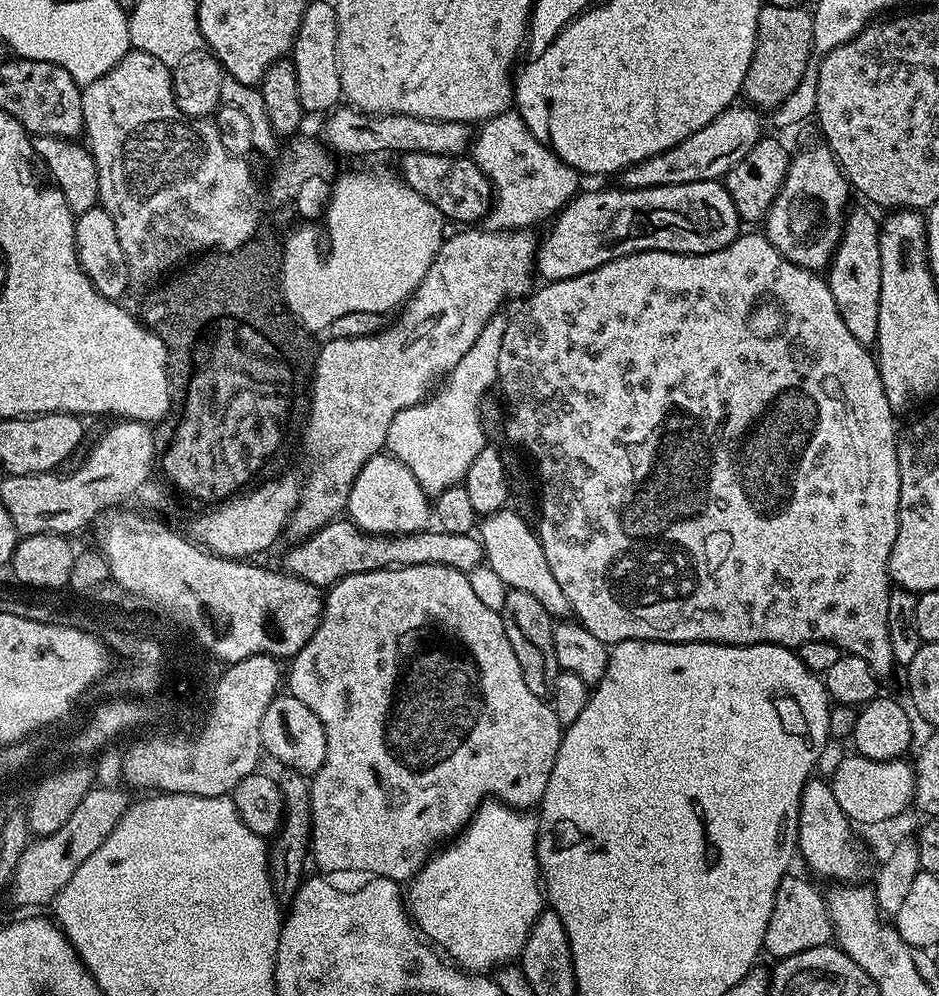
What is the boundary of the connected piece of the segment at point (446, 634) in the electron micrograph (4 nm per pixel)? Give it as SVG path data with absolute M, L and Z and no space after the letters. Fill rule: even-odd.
M423 564L422 566L406 566L405 568L383 568L373 572L363 572L362 574L350 574L342 578L331 588L327 589L324 596L324 613L320 616L318 626L306 646L298 650L296 655L291 657L290 664L292 669L286 672L286 688L291 696L298 698L302 706L314 710L318 716L318 722L322 722L322 730L326 730L326 762L317 770L315 776L311 777L310 787L312 789L312 834L310 837L310 856L314 861L316 859L317 869L320 872L337 872L338 870L366 870L379 876L385 876L397 882L411 881L412 877L424 867L429 856L437 851L445 842L451 841L462 829L465 824L471 820L473 814L479 809L480 805L489 798L495 798L512 808L521 810L532 810L539 805L540 800L546 794L546 782L550 782L550 770L554 770L556 755L560 749L560 737L562 735L562 726L554 714L551 703L526 686L522 676L522 666L518 666L518 657L514 654L514 646L510 646L510 638L506 638L504 623L500 617L499 611L492 608L476 593L476 588L471 584L469 573L459 572L450 566L434 566L433 564Z

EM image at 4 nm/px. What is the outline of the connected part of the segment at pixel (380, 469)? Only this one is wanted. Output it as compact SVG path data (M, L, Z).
M391 454L371 456L366 466L362 466L350 490L346 512L352 523L375 536L404 536L407 532L425 531L434 516L429 493L422 490L410 469Z

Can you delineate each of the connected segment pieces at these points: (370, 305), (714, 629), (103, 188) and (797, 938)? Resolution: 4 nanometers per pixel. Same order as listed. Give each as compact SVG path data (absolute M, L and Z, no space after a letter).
M348 172L342 176L332 184L332 194L322 216L324 232L328 235L328 253L320 256L320 232L316 228L300 228L289 240L283 241L284 267L280 287L284 303L300 327L312 334L328 330L342 314L356 318L361 315L359 312L399 309L422 278L426 278L426 270L430 270L446 239L446 221L438 206L430 206L430 202L426 202L422 194L410 190L403 179L395 175L375 176L372 172Z
M748 230L748 231L745 231L745 232L744 232L744 233L743 233L743 234L741 234L741 235L739 235L739 236L737 236L737 237L736 237L736 240L735 240L735 241L734 241L734 242L730 242L730 243L729 243L729 244L727 244L727 246L726 246L726 247L724 247L724 248L723 248L723 249L722 249L722 250L714 250L714 251L713 251L713 252L707 252L707 253L706 253L706 254L702 254L702 255L701 255L701 256L687 256L687 255L686 255L686 254L682 254L682 253L681 253L681 252L639 252L639 253L638 253L638 254L626 254L626 255L625 255L625 256L623 256L623 257L622 257L622 258L614 258L614 262L606 262L606 263L605 263L605 264L603 264L603 265L602 265L602 266L598 266L598 267L597 267L597 268L595 268L595 269L594 269L594 270L590 270L590 271L589 271L589 272L587 272L587 273L586 273L586 274L578 274L578 275L577 275L577 276L575 276L575 277L574 277L574 278L566 278L566 279L565 279L565 280L554 280L554 281L551 281L551 282L544 282L544 283L541 283L541 285L542 285L542 286L541 286L541 288L540 288L540 285L539 285L539 287L537 287L537 288L536 288L536 289L535 289L535 291L533 291L533 292L532 292L532 293L531 293L531 295L529 295L529 296L528 296L528 297L527 297L527 299L525 299L525 300L524 300L524 301L523 301L523 303L521 303L521 304L520 304L520 305L519 305L519 307L520 307L520 306L521 306L521 308L520 308L520 309L518 309L518 310L517 310L517 312L516 312L516 313L514 313L514 314L513 314L513 313L511 313L511 315L509 315L509 316L508 316L508 325L507 325L507 326L506 326L506 335L505 335L505 336L503 336L503 338L502 338L502 350L501 350L501 352L499 352L499 353L498 353L498 374L497 374L497 375L496 375L496 378L497 378L497 381L498 381L498 388L501 388L501 390L502 390L502 391L504 391L504 396L505 396L505 397L504 397L504 396L503 396L503 399L504 399L504 400L505 400L505 401L506 401L506 404L507 404L507 400L506 400L506 399L508 399L508 404L509 404L509 405L508 405L508 404L507 404L507 407L508 407L508 408L509 408L509 409L510 409L510 411L509 411L509 412L508 412L508 413L507 413L507 416L506 416L506 425L507 425L507 424L508 424L508 436L509 436L509 438L510 438L510 439L512 439L512 440L513 440L513 442L514 442L514 443L516 443L516 444L517 444L517 446L518 446L518 447L520 447L520 448L525 448L525 450L526 450L526 451L528 451L528 452L529 452L529 454L530 454L530 455L532 455L532 456L533 456L533 458L534 458L534 459L536 459L536 472L537 472L537 474L538 474L538 475L540 475L540 484L539 484L539 480L538 480L538 517L539 517L539 516L540 516L540 528L539 528L539 524L538 524L538 535L539 535L539 538L540 538L540 541L541 541L541 542L542 542L542 550L546 550L546 562L550 562L550 570L551 570L551 571L553 571L553 573L554 573L554 579L556 579L556 580L557 580L557 581L558 581L558 586L562 586L562 590L563 590L563 592L564 592L564 593L566 593L566 598L567 598L567 599L568 599L568 607L569 607L569 609L571 609L571 611L572 611L572 612L573 612L573 613L574 613L574 616L575 616L575 619L576 619L576 620L577 620L577 621L579 621L579 623L581 623L581 624L583 624L583 625L584 625L584 628L585 628L585 629L586 629L586 630L590 630L590 634L594 634L594 638L598 638L598 639L599 639L599 640L601 640L601 642L602 642L602 643L604 643L604 644L607 644L607 645L609 645L609 646L611 646L611 645L613 645L613 644L621 644L621 643L622 643L622 642L626 642L626 641L627 641L627 640L661 640L661 641L662 641L662 642L666 642L666 643L667 643L667 644L698 644L698 643L701 643L701 642L703 642L703 643L705 643L705 644L742 644L742 645L745 645L745 644L781 644L781 646L783 646L783 648L791 648L791 649L793 649L793 650L796 650L796 649L799 649L799 647L800 647L800 645L801 645L801 644L805 644L805 643L806 643L806 642L810 642L810 641L811 641L811 640L828 640L828 641L829 641L829 642L830 642L830 643L832 643L832 644L837 644L837 646L838 646L838 647L840 647L840 649L842 649L842 650L843 650L843 651L844 651L844 652L845 652L845 653L847 653L847 655L850 655L850 656L857 656L857 657L858 657L858 658L866 658L866 662L867 662L867 663L868 663L868 665L869 665L869 666L870 666L870 670L871 670L871 671L872 671L872 673L874 673L874 674L875 674L875 675L876 675L876 676L877 676L877 677L878 677L878 678L884 678L884 676L888 676L888 675L890 675L890 674L891 674L891 672L892 672L892 668L893 668L893 669L894 669L894 665L895 665L895 664L896 664L896 659L895 659L895 658L894 658L894 650L890 650L890 626L889 626L889 625L888 625L888 593L889 593L889 591L890 591L890 577L889 577L889 574L888 574L888 559L889 559L889 558L890 558L890 550L894 550L894 538L895 538L895 537L896 537L896 535L897 535L897 534L898 534L898 510L899 510L899 509L900 509L900 471L899 471L899 470L898 470L898 454L897 454L897 453L896 453L896 437L897 437L897 435L898 435L898 427L897 427L897 428L896 428L896 420L898 420L898 416L897 416L897 413L895 413L895 412L893 412L893 411L892 411L892 408L891 408L891 406L890 406L890 404L889 404L889 402L887 402L887 398L886 398L886 390L884 390L884 389L883 389L883 384L882 384L882 378L881 378L881 377L880 377L880 372L879 372L879 370L878 370L878 368L877 368L877 363L878 363L878 361L877 361L877 359L876 359L876 357L875 357L875 355L873 355L873 353L872 353L872 352L871 352L871 351L869 351L869 349L868 349L868 348L867 348L867 347L865 347L865 345L863 345L863 344L860 344L860 343L859 343L859 342L858 342L858 338L854 338L854 334L850 334L850 329L848 329L848 327L846 327L846 322L842 322L842 314L838 314L838 306L837 306L837 305L836 305L836 303L835 303L835 302L834 302L834 294L830 294L830 286L829 286L829 285L828 285L828 282L827 282L827 279L825 279L825 277L824 277L824 276L823 276L823 275L821 275L821 273L820 273L820 272L812 272L812 271L810 271L810 269L809 269L809 268L803 268L803 267L802 267L802 266L798 266L798 265L797 265L797 264L795 264L795 263L794 263L794 262L790 262L790 258L786 258L786 257L785 257L785 256L783 256L783 255L782 255L782 253L780 253L780 252L779 252L779 250L777 250L777 248L775 248L775 247L774 247L774 246L773 246L773 244L772 244L772 243L770 243L770 241L768 241L768 238L767 238L767 235L764 235L764 234L761 234L761 233L760 233L760 232L759 232L759 231L757 231L757 232L758 232L758 233L756 233L756 230Z
M129 50L110 71L102 74L102 78L83 85L82 114L84 115L83 135L88 136L86 144L98 170L99 207L105 208L110 218L114 218L114 227L118 229L118 242L122 242L122 254L126 254L128 278L133 285L148 284L151 280L158 279L167 268L175 269L177 267L175 264L183 256L191 257L205 250L234 252L237 248L241 248L250 237L256 235L261 227L260 204L256 201L256 184L252 181L252 172L248 169L247 162L239 160L234 153L228 152L219 130L211 124L211 119L189 119L180 112L180 108L176 105L175 94L172 92L172 72L158 58L154 58L152 54Z
M789 874L778 882L778 894L774 894L774 910L764 939L767 955L783 958L827 945L833 939L832 919L828 913L828 901L823 891L819 892L808 880Z

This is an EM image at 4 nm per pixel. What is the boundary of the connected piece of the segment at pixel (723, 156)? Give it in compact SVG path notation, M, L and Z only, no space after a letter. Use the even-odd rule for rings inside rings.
M752 106L740 107L728 108L721 116L714 118L714 122L702 126L702 130L690 134L690 138L678 142L678 146L670 146L670 150L662 150L662 154L654 154L642 162L629 164L619 173L619 183L625 188L657 188L658 186L678 186L690 182L720 180L727 176L729 170L738 162L742 162L742 158L746 154L750 154L750 150L762 139L762 131L760 132L761 113Z

